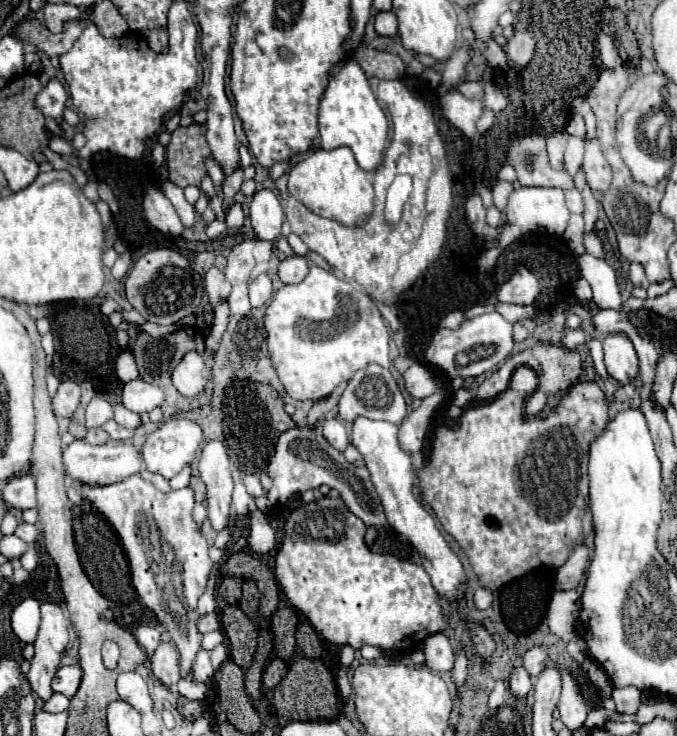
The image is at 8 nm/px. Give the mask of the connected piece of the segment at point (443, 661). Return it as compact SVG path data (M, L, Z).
M434 633L428 635L424 641L424 655L426 655L426 665L432 671L452 671L454 667L454 651L444 633Z

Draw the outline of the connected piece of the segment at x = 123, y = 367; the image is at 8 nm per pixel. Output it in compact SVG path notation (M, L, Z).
M122 351L122 355L116 361L116 375L122 383L132 381L138 377L138 369L136 369L136 361L132 357L130 351Z

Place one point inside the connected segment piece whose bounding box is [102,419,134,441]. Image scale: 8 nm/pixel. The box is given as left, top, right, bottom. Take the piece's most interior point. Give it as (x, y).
(117, 433)

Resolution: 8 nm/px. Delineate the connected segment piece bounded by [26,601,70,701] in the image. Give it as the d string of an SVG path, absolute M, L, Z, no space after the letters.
M44 601L40 605L42 621L40 621L40 631L34 641L34 657L30 661L30 671L28 671L28 681L34 681L34 693L40 699L50 699L52 689L50 681L56 675L56 669L60 665L62 651L68 647L68 615L58 603Z

